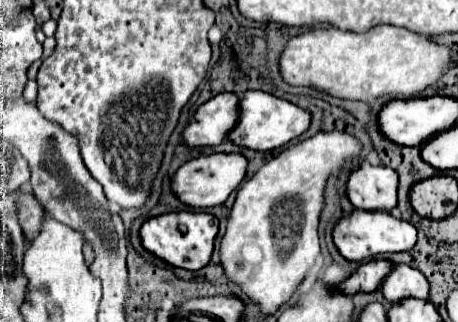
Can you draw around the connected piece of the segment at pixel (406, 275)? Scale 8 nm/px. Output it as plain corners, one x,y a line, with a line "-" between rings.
397,264
383,280
381,292
389,304
397,304
405,298
429,300
429,280
415,268

